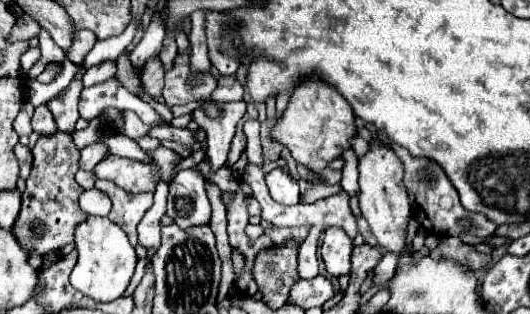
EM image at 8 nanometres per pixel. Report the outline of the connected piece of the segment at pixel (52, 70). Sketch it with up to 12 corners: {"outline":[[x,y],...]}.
{"outline":[[60,62],[46,64],[38,82],[52,82],[62,72]]}

